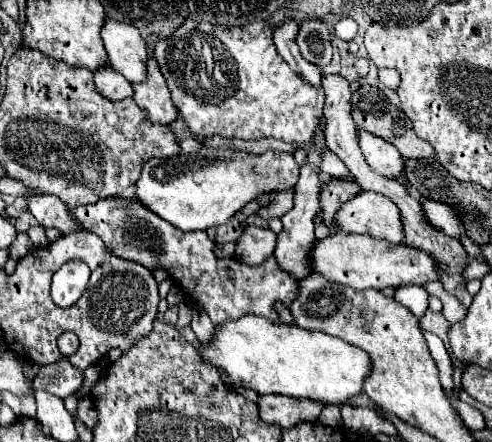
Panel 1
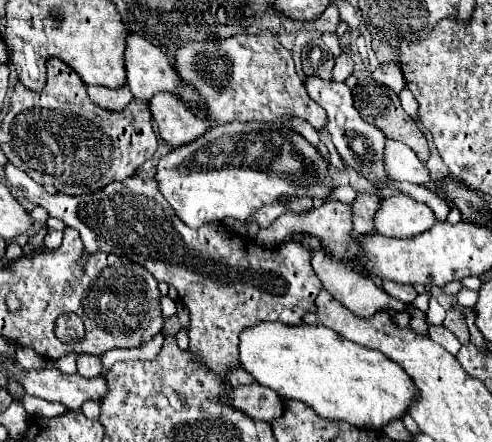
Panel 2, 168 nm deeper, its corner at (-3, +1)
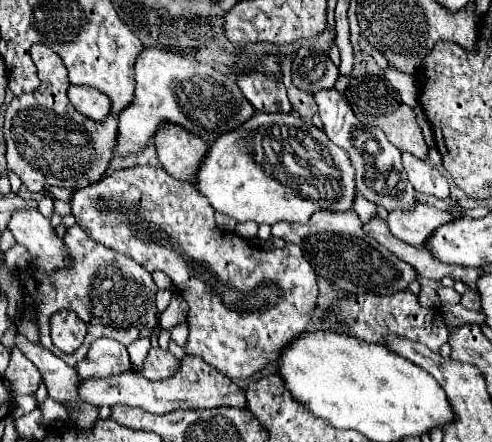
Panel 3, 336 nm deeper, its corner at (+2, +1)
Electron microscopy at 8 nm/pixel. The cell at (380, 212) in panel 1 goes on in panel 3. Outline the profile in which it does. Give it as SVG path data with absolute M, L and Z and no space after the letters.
M418 204L412 210L392 210L388 216L390 232L416 248L426 248L434 230L452 222L450 212L442 212L428 204Z

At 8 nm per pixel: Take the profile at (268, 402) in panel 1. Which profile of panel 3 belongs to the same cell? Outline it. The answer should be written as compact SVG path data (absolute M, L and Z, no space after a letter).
M184 356L180 370L174 376L160 382L146 380L138 372L124 372L100 380L96 378L84 380L80 384L80 396L96 406L126 404L126 406L138 406L152 414L166 414L178 408L196 410L196 408L218 408L218 406L234 406L234 408L246 406L244 390L228 376L222 376L222 372L218 372L216 368L210 368L204 360L198 360L198 356Z

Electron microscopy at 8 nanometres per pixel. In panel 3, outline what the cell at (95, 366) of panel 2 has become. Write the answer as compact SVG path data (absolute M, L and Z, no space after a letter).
M98 338L88 356L76 366L78 374L86 378L108 378L130 370L130 356L124 344L118 344L110 338Z

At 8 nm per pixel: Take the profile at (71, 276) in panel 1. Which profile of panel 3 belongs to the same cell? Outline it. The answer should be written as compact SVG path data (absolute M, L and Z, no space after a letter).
M134 166L134 168L124 168L124 170L116 170L108 176L104 176L102 180L76 190L74 198L70 200L72 204L72 214L76 218L76 222L80 224L80 228L94 240L104 244L106 248L112 248L132 260L136 260L140 266L144 266L148 272L154 270L162 270L164 274L170 276L172 284L176 286L176 290L182 294L182 298L188 302L190 312L188 312L188 328L190 328L190 340L186 344L186 354L198 354L202 356L210 366L214 366L216 370L220 370L222 374L226 374L232 380L246 380L252 374L264 370L268 364L278 360L278 354L282 352L284 346L288 346L292 340L296 340L298 336L302 336L304 332L310 330L312 322L314 322L314 304L316 304L316 296L318 296L318 286L316 286L316 274L314 268L310 266L310 262L304 258L302 250L296 244L286 244L284 248L274 248L274 250L262 250L258 246L252 246L250 242L246 242L244 238L240 238L236 232L224 232L216 226L214 222L214 210L210 208L210 202L196 192L196 188L188 182L176 180L174 176L170 176L164 168L152 168L152 166Z

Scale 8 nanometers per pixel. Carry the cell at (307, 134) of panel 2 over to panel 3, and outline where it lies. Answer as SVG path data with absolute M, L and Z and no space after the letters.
M252 72L238 76L236 84L258 112L292 112L292 104L286 96L282 80L274 80L266 74Z

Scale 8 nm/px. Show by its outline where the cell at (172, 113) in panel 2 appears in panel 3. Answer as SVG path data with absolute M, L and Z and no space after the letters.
M162 124L154 140L164 170L170 172L170 176L178 176L178 180L196 184L196 174L206 158L208 144L174 124Z

